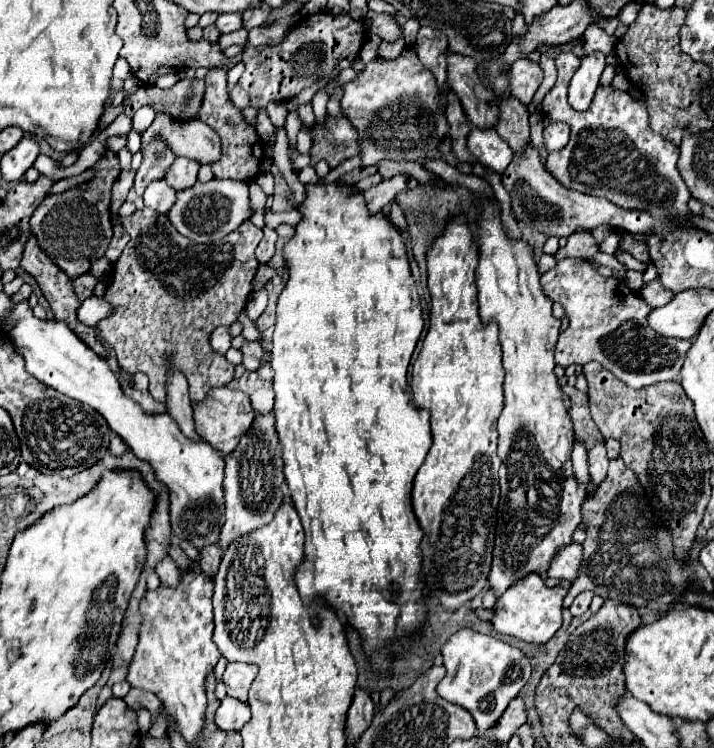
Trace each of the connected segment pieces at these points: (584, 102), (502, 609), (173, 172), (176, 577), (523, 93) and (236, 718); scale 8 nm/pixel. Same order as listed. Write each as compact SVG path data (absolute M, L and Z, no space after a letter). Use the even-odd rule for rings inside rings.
M593 52L585 58L581 58L581 68L575 72L569 84L569 104L575 110L587 110L591 104L591 98L595 94L595 88L599 84L599 78L605 68L605 54Z
M535 572L527 574L525 578L519 578L503 596L497 598L497 604L493 608L493 618L491 624L495 626L497 632L515 636L525 642L547 642L559 628L561 628L561 606L567 590L561 586L549 588L545 586L543 578Z
M177 156L175 162L167 168L165 172L165 182L175 188L175 190L183 190L189 188L191 184L195 184L197 180L197 172L199 172L199 162L197 160L189 160L183 156Z
M165 556L163 558L163 562L159 562L157 564L157 568L155 568L155 572L157 572L157 576L159 576L159 580L161 580L161 584L165 584L165 586L177 586L179 582L181 582L181 576L183 576L183 570L175 564L175 560L173 558L169 558L169 556Z
M529 58L519 60L509 68L511 94L515 98L523 100L523 104L529 104L533 100L533 94L541 82L543 82L543 70L537 62L533 62Z
M225 696L221 700L221 706L215 712L215 722L221 730L241 730L243 724L247 724L249 716L251 712L249 712L247 702Z

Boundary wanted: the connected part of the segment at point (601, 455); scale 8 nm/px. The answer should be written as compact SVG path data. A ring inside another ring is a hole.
M595 444L587 456L589 456L589 472L593 478L593 484L599 486L601 480L607 476L607 464L609 464L609 458L605 454L603 444Z

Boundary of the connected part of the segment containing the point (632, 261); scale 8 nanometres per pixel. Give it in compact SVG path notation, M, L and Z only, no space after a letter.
M621 252L621 254L617 254L617 258L619 258L619 262L623 262L629 270L639 270L639 272L643 272L645 268L647 268L647 264L643 264L643 262L639 262L637 258L633 258L631 254L627 254L627 252Z

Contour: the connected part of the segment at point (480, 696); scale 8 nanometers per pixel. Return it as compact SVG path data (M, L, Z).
M471 628L457 630L445 642L441 654L447 674L439 682L437 694L451 704L463 706L475 718L479 732L495 724L495 720L503 714L503 708L507 708L509 700L519 694L531 676L531 664L519 648L513 648L499 638L485 636Z

